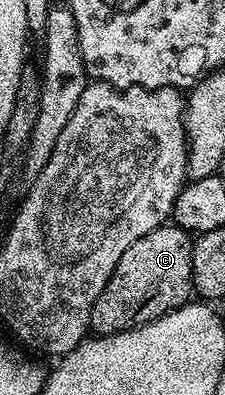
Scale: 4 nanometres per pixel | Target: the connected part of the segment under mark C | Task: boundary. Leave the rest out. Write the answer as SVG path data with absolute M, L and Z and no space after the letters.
M166 222L151 230L151 234L143 234L143 238L131 242L131 246L123 250L119 266L115 266L107 286L103 286L91 310L90 329L99 336L126 332L128 328L150 324L163 314L190 303L194 295L191 274L193 242L194 237L190 233L172 222Z

